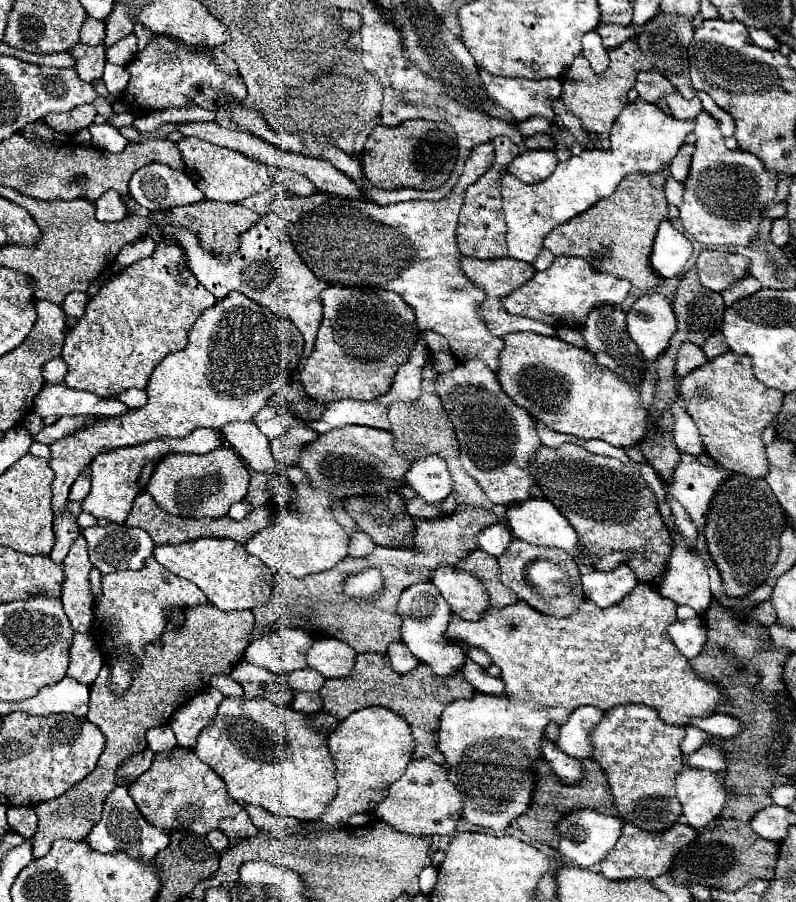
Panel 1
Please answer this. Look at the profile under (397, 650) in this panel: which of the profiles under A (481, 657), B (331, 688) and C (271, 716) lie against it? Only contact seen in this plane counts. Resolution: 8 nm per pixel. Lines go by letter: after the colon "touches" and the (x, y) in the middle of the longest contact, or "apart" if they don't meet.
A: apart
B: touches (396, 670)
C: apart

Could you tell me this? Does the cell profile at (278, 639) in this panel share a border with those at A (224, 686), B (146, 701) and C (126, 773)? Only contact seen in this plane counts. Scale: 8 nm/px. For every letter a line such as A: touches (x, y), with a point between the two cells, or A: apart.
A: apart
B: touches (244, 651)
C: apart

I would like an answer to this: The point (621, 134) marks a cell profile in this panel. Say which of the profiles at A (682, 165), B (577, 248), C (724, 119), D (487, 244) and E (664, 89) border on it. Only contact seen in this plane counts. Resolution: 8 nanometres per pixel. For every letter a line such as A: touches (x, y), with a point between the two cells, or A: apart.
A: touches (676, 154)
B: touches (599, 200)
C: apart
D: touches (503, 212)
E: touches (646, 101)

